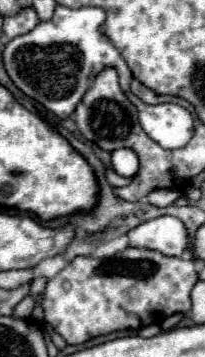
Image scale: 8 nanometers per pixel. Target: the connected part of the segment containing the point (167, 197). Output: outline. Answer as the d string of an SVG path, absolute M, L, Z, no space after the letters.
M155 189L155 191L151 191L145 199L147 199L151 205L167 207L167 205L171 205L171 203L177 199L177 191L175 191L175 189Z

